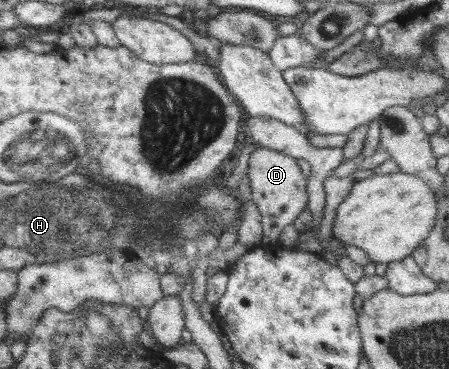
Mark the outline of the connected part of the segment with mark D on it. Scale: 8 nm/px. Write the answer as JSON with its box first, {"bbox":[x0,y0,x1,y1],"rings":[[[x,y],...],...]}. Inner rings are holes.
{"bbox":[247,144,310,246],"rings":[[[254,144],[254,151],[251,153],[248,160],[247,175],[250,179],[250,186],[252,189],[253,199],[252,201],[259,210],[262,221],[262,246],[269,246],[278,241],[278,236],[283,231],[286,225],[293,224],[293,221],[297,218],[299,213],[303,211],[308,205],[308,191],[306,190],[310,179],[301,172],[301,168],[297,164],[297,159],[289,157],[284,153],[273,151],[259,145]]]}

